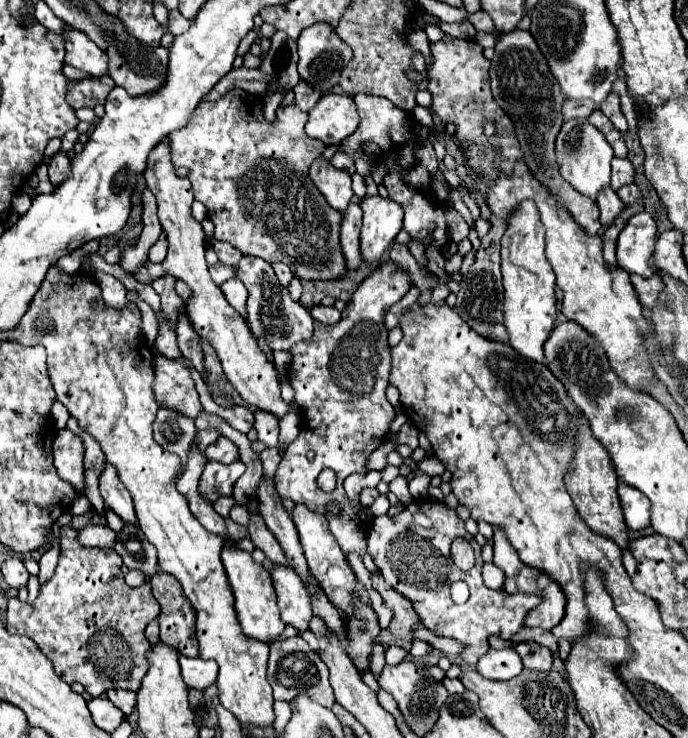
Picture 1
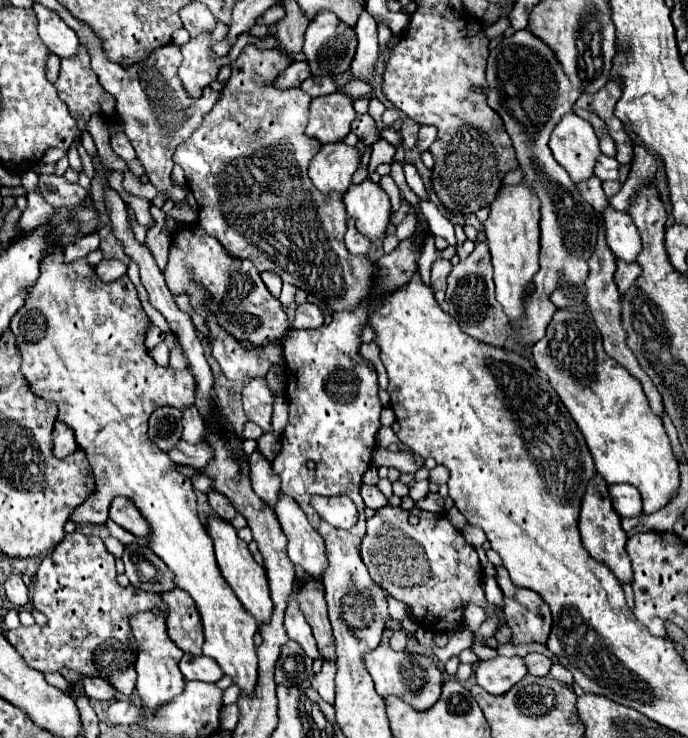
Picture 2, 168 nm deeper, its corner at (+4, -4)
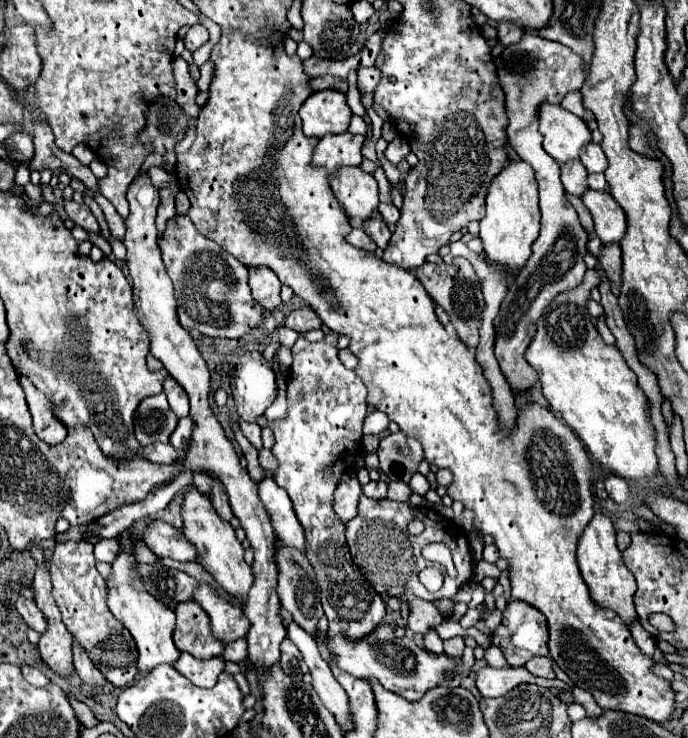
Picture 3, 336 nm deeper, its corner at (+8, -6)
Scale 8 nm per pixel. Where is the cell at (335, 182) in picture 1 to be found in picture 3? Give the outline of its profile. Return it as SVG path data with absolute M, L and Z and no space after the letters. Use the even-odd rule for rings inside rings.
M340 133L340 135L326 135L320 139L314 151L314 165L326 167L332 175L342 165L360 165L362 161L362 145L366 141L366 135L352 135L352 133Z

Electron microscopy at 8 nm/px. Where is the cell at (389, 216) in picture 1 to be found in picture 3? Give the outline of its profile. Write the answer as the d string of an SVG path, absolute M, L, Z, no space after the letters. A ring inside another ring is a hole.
M342 167L342 171L332 175L330 187L352 223L360 223L376 213L380 203L378 183L374 175L364 173L360 167Z

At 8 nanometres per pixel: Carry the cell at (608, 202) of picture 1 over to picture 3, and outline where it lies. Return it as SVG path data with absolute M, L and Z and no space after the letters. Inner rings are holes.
M580 161L560 165L560 177L562 177L564 189L566 189L570 195L582 197L582 193L584 193L586 187L588 187L588 181L586 181L588 173L586 173L586 169L584 169L584 165L582 165Z

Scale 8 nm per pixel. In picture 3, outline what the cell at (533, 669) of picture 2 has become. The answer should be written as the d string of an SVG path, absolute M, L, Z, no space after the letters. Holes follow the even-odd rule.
M534 657L526 663L526 669L536 675L536 677L544 677L544 679L556 679L556 673L552 669L552 659L550 657Z

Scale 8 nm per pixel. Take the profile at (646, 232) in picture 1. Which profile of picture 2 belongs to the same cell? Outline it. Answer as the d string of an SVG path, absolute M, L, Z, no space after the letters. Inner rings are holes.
M606 207L604 221L606 221L606 241L612 253L626 263L634 263L642 249L642 243L638 227L634 225L632 217L628 213L618 213L612 207Z

